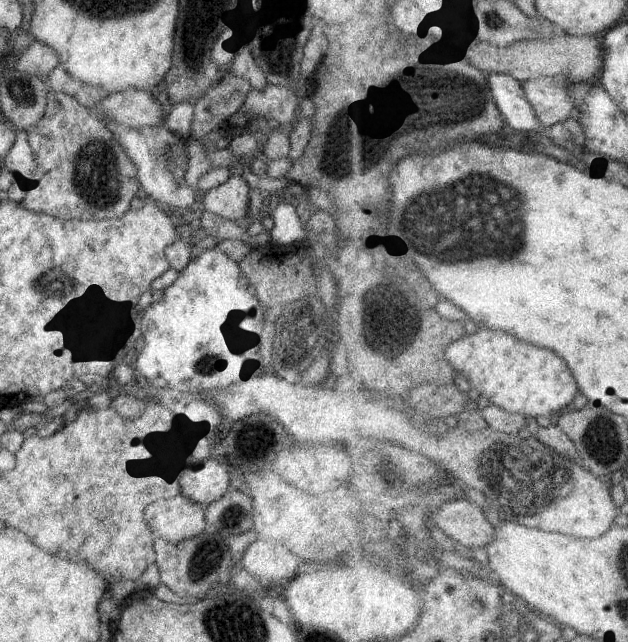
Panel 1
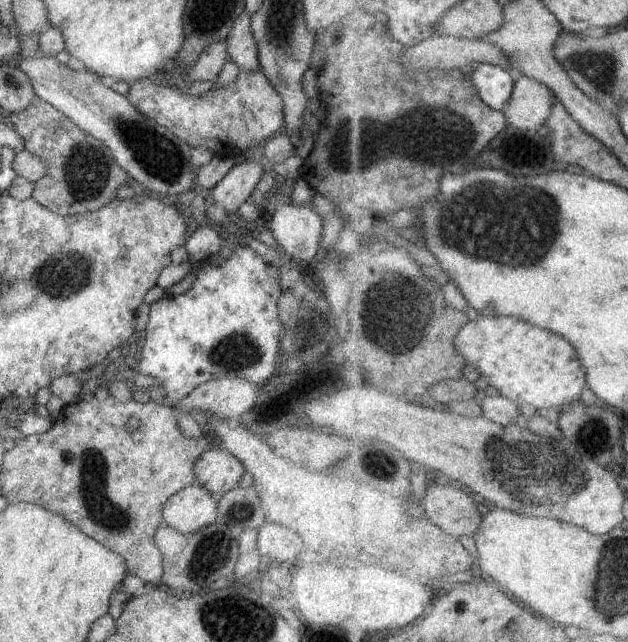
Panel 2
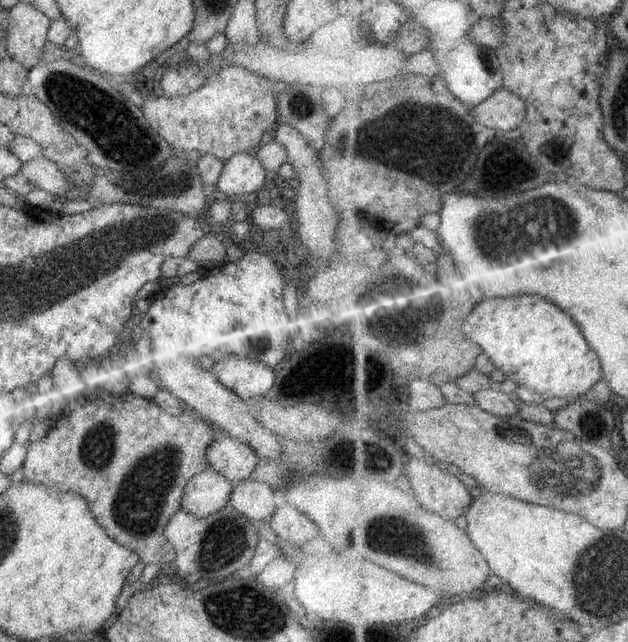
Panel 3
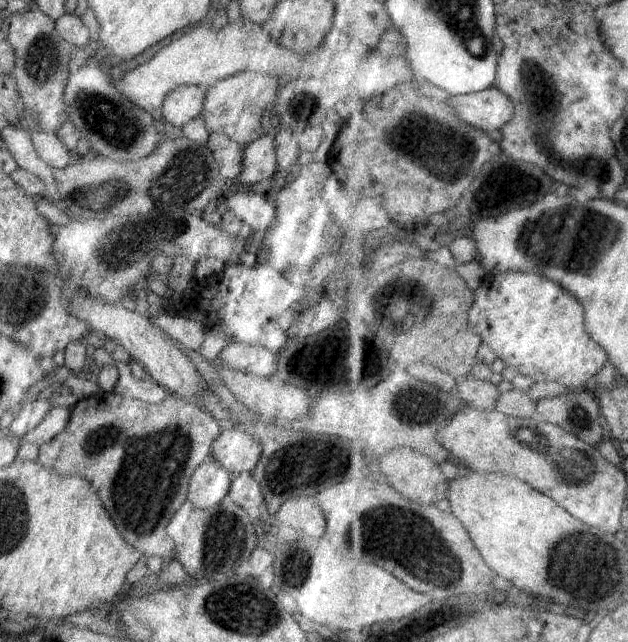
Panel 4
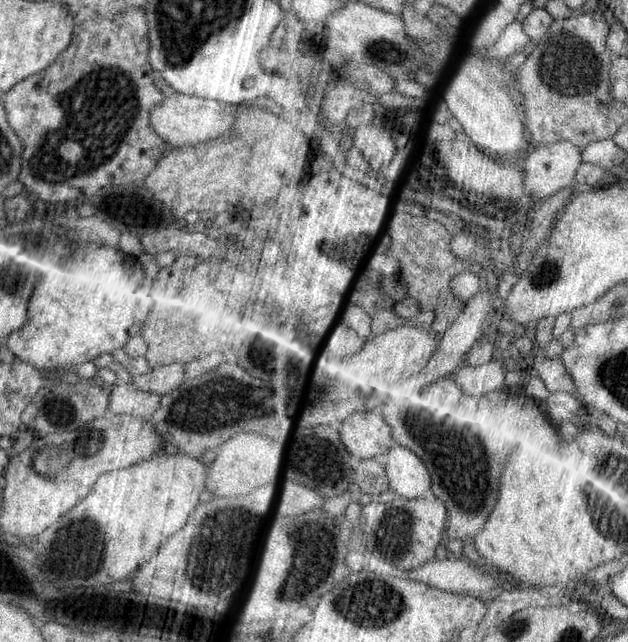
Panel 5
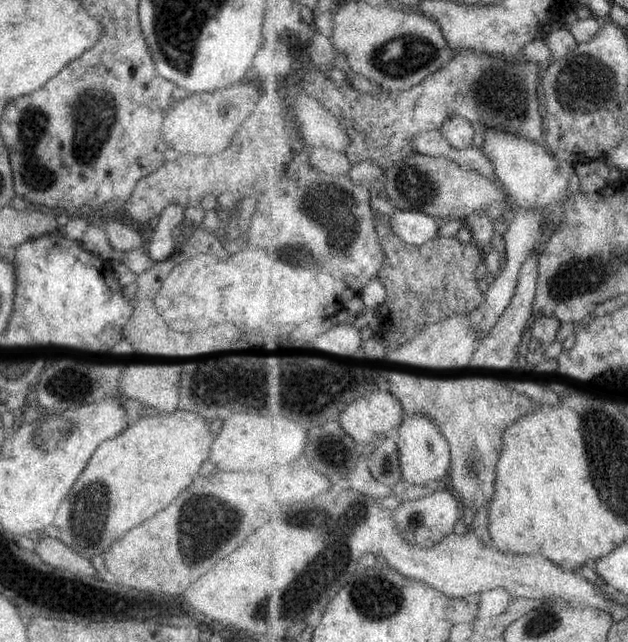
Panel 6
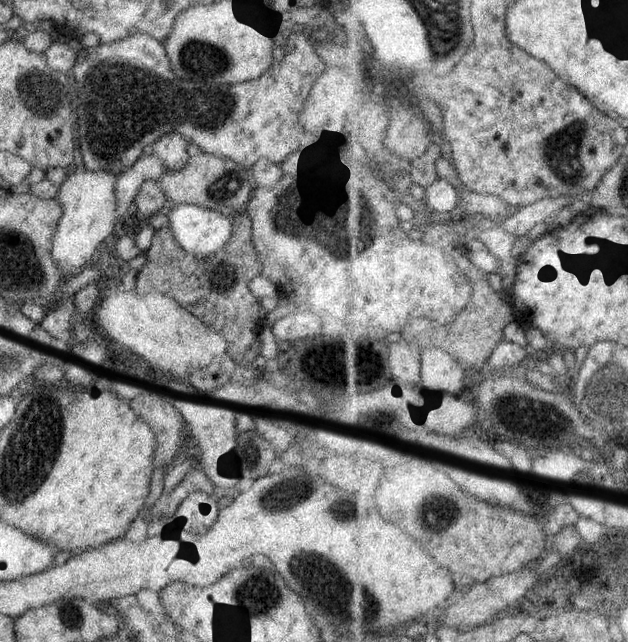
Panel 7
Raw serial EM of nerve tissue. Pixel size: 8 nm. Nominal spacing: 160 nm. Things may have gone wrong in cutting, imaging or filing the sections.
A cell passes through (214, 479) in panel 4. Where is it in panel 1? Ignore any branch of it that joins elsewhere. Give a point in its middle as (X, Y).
(174, 518)

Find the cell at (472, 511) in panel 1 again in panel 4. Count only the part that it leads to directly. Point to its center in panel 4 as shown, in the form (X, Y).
(414, 474)

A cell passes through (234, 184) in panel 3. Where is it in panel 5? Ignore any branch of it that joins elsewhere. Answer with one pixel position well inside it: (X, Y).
(374, 142)

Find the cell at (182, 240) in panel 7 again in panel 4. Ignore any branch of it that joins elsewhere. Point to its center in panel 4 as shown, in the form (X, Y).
(254, 210)

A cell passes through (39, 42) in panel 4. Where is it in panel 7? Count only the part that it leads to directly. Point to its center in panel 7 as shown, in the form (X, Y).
(25, 108)

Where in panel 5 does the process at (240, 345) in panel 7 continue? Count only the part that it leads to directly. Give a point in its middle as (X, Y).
(422, 246)

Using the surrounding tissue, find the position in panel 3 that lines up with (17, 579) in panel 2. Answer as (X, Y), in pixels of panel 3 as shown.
(22, 577)

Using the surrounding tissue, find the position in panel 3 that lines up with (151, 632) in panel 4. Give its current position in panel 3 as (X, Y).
(156, 630)

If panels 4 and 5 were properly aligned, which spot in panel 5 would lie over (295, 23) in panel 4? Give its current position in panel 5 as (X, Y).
(354, 32)

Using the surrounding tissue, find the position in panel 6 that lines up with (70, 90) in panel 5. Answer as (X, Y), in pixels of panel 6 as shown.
(58, 92)

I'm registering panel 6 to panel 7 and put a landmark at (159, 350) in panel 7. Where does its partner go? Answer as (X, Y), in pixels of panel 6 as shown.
(462, 356)

